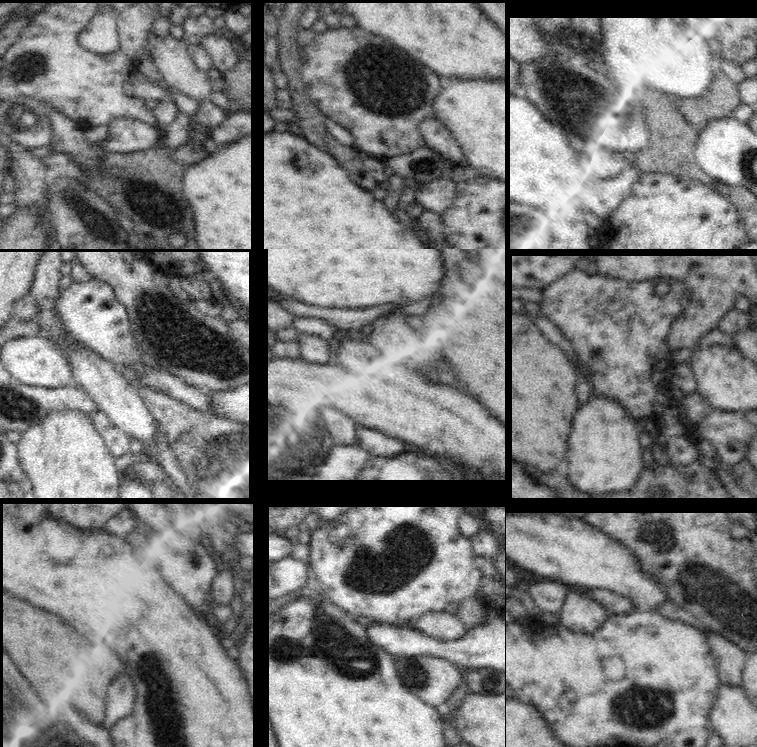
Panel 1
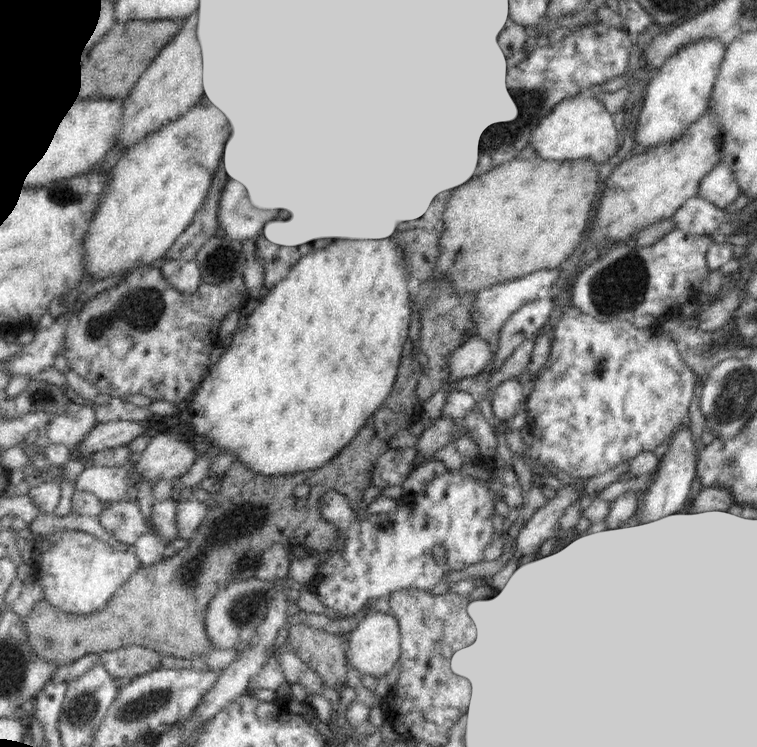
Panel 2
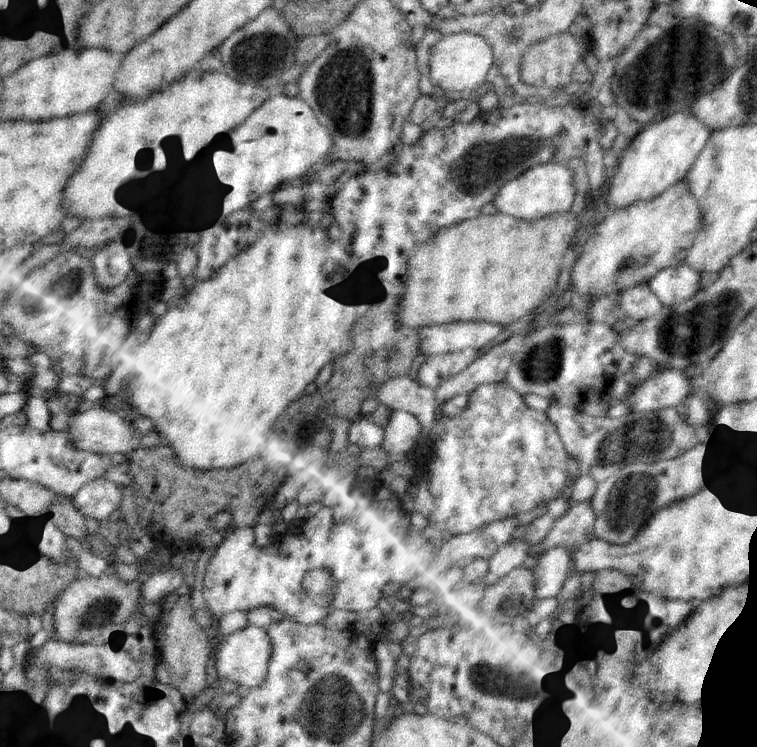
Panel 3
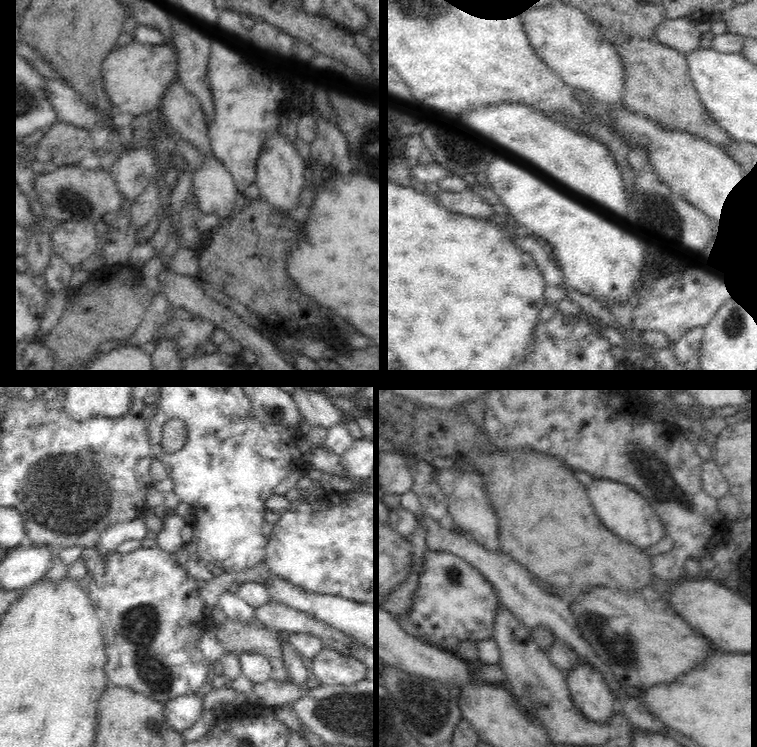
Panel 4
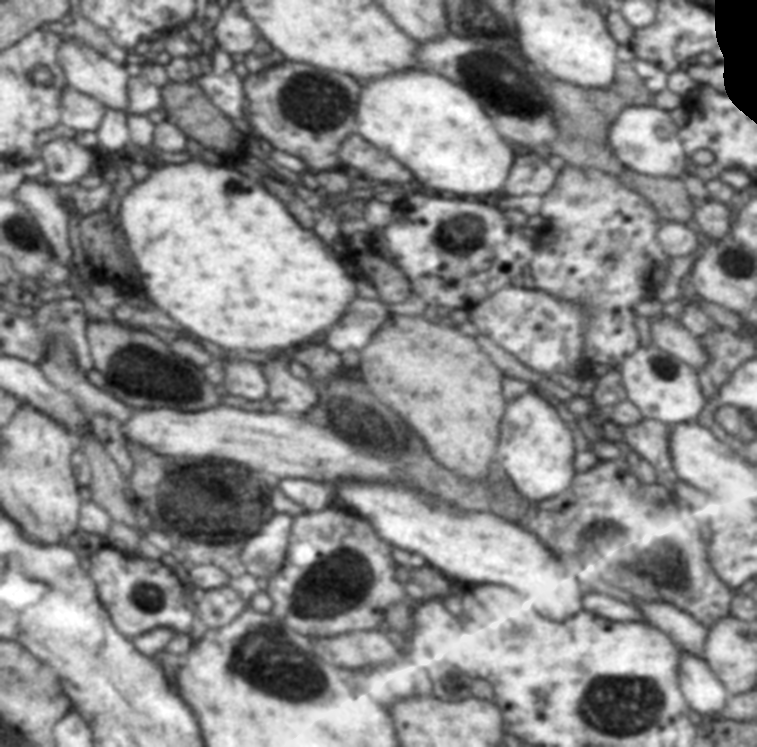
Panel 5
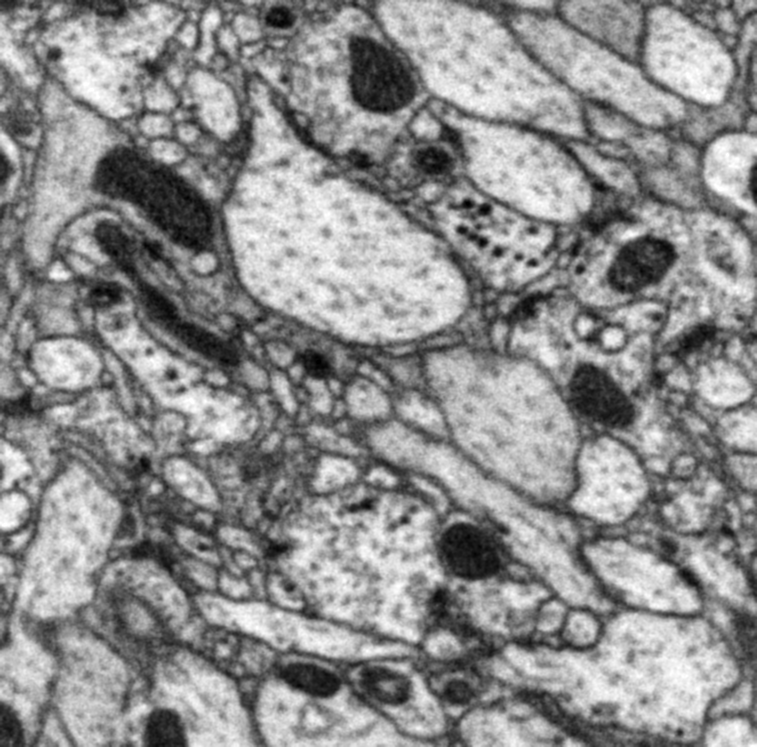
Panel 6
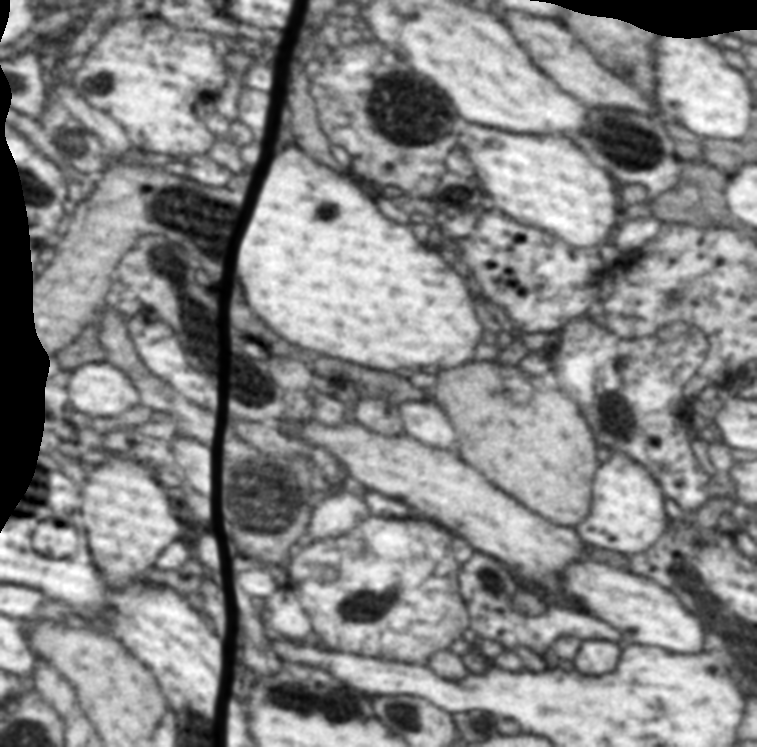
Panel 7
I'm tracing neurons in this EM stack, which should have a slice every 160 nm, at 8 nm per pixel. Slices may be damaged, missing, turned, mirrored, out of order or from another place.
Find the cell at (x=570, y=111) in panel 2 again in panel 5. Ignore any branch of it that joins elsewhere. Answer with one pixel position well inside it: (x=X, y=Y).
(x=536, y=448)

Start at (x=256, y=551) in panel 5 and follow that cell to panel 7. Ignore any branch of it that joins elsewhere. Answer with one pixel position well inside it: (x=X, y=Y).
(x=342, y=512)

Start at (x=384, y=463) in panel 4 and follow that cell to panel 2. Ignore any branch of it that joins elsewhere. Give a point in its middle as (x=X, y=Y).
(x=467, y=360)

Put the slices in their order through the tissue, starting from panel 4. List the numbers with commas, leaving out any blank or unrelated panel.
4, 3, 2, 6, 7, 1, 5

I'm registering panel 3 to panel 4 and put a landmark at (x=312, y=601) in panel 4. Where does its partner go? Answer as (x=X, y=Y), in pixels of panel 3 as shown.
(x=514, y=515)

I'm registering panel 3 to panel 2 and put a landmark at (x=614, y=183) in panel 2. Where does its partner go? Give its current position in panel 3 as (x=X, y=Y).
(x=555, y=255)

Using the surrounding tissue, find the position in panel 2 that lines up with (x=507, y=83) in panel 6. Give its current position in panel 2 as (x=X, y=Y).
(x=154, y=180)

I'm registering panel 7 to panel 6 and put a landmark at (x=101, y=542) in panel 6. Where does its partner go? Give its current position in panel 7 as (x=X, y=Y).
(x=147, y=574)

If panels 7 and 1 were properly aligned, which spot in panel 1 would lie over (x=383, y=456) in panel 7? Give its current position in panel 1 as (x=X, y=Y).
(x=387, y=395)

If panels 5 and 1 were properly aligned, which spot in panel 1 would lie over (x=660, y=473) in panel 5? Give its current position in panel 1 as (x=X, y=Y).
(x=719, y=460)

